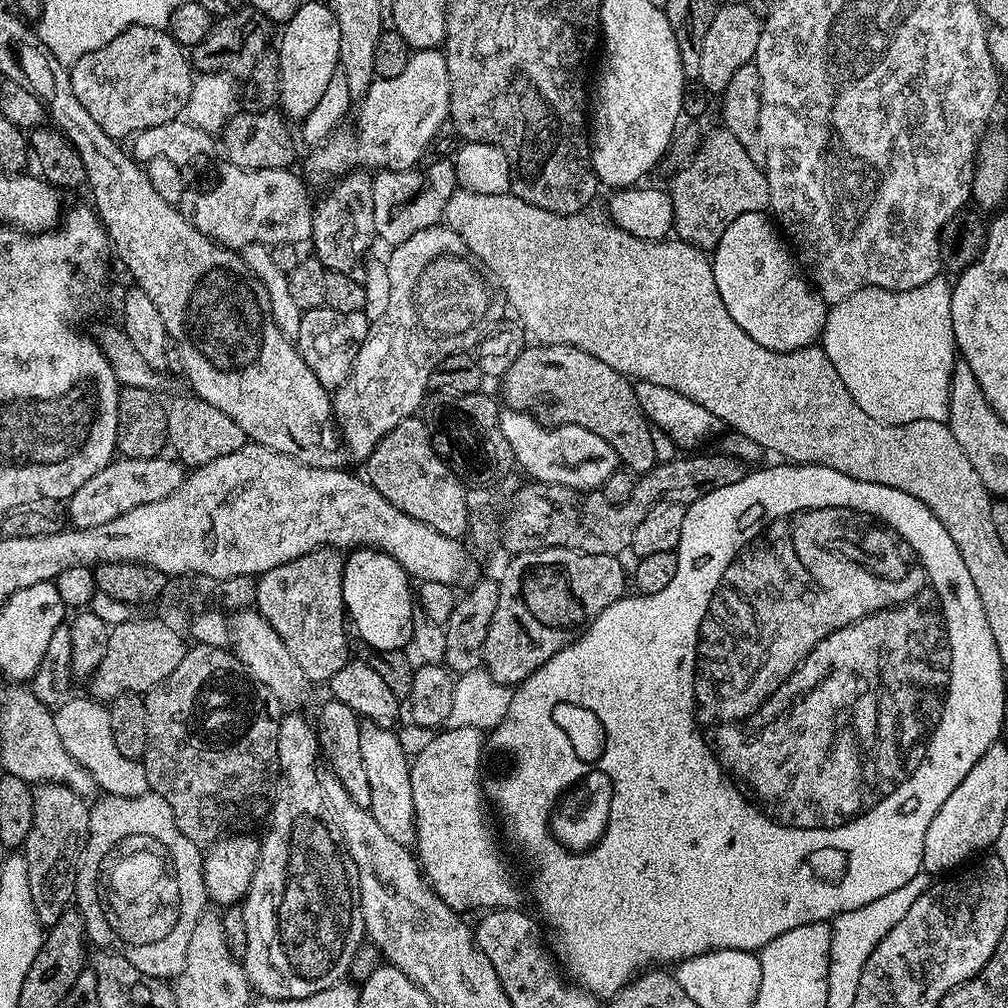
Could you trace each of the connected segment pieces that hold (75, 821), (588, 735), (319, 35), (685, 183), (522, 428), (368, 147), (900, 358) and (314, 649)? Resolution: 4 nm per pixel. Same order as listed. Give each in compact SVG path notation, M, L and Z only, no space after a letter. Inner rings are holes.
M61 784L35 785L34 822L22 845L22 855L30 870L30 898L41 925L58 922L63 912L69 911L76 895L76 871L80 869L80 855L84 852L90 804L83 796Z
M776 462L776 463L780 463L780 464L776 464L776 465L774 465L774 466L773 466L773 468L760 468L760 469L758 469L758 470L757 470L757 472L756 472L756 469L755 469L755 470L752 470L752 471L749 471L749 473L748 473L748 475L747 475L747 476L744 476L744 477L743 477L743 478L742 478L742 482L734 482L734 483L733 483L733 484L731 484L731 485L730 485L730 486L718 486L718 490L710 490L710 491L709 491L709 492L707 492L707 493L706 493L706 494L705 494L705 495L704 495L704 496L703 496L703 497L702 497L702 498L698 498L698 502L694 502L694 503L693 503L693 504L689 504L689 505L687 505L687 507L685 507L685 510L684 510L684 517L683 517L683 518L682 518L682 538L681 538L681 539L680 539L680 541L679 541L679 542L678 542L678 546L677 546L677 547L676 547L676 551L675 551L675 553L676 553L676 561L677 561L677 562L678 562L678 570L674 570L674 578L673 578L673 580L672 580L672 581L670 581L670 586L666 586L666 590L658 590L658 594L650 594L650 595L649 595L649 596L641 596L641 595L639 595L639 594L625 594L625 595L623 595L623 596L621 596L621 597L620 597L620 599L618 599L618 600L615 600L615 602L614 602L614 603L613 603L613 604L611 604L611 605L610 605L610 606L606 606L606 610L602 610L602 614L598 614L598 615L597 615L597 616L596 616L596 617L594 617L594 619L592 619L592 623L591 623L591 624L589 624L589 625L587 625L587 627L585 627L585 628L584 628L584 629L583 629L583 631L581 631L581 632L580 632L580 633L579 633L579 635L577 635L577 636L576 636L576 637L575 637L575 639L573 639L573 641L572 641L572 643L571 643L571 644L568 644L568 645L567 645L567 646L565 646L565 647L564 647L564 648L563 648L563 649L562 649L562 650L561 650L561 652L556 652L556 653L555 653L555 654L554 654L554 655L553 655L553 656L552 656L552 657L550 657L550 658L549 658L549 659L548 659L548 661L547 661L547 662L545 662L545 664L544 664L544 665L542 665L542 666L541 666L541 668L539 668L539 669L538 669L538 670L534 670L534 671L533 671L533 672L531 672L531 673L530 673L530 675L528 675L528 677L527 677L527 678L526 678L526 679L525 679L525 680L524 680L524 681L523 681L523 682L521 682L521 684L519 684L519 685L518 685L518 687L517 687L517 688L516 688L516 689L515 689L515 691L513 691L513 692L512 692L512 701L511 701L511 702L510 702L510 706L509 706L509 707L508 707L508 709L507 709L507 710L506 710L506 718L502 718L502 722L501 722L501 723L500 723L500 724L499 724L499 725L497 725L497 727L496 727L496 728L493 728L493 729L491 729L491 731L489 731L489 732L488 732L488 733L487 733L487 736L486 736L486 748L487 748L487 751L488 751L488 752L489 752L489 753L491 753L491 752L501 752L501 754L502 754L502 755L504 755L504 773L502 773L502 774L501 774L501 776L500 776L500 777L496 777L496 776L488 776L488 775L485 775L485 776L484 776L484 777L483 777L483 780L482 780L482 787L483 787L483 789L484 789L484 792L485 792L485 795L486 795L486 796L487 796L487 799L488 799L488 800L489 800L489 801L490 801L490 804L491 804L491 807L492 807L492 804L493 804L493 806L494 806L494 807L496 807L496 808L497 808L497 810L498 810L498 811L500 811L500 820L501 820L501 822L502 822L502 823L504 823L504 832L505 832L505 834L506 834L506 835L508 835L508 840L509 840L509 842L510 842L510 843L512 843L512 844L513 844L513 846L514 846L514 847L516 847L516 848L517 848L517 850L518 850L518 851L520 851L520 852L521 852L521 854L522 854L522 855L524 855L524 856L525 856L525 858L526 858L526 859L528 859L528 868L529 868L529 870L530 870L530 871L532 871L532 896L533 896L533 898L534 898L534 899L536 899L536 904L537 904L537 906L538 906L538 907L540 907L540 916L541 916L541 917L540 917L540 916L539 916L539 919L540 919L540 920L541 920L541 921L543 921L543 923L544 923L544 924L545 924L545 925L546 925L546 928L547 928L547 924L546 924L546 923L548 923L548 928L549 928L549 930L550 930L550 931L552 931L552 936L553 936L553 938L554 938L554 939L556 939L556 948L555 948L555 944L554 944L554 952L555 952L555 955L556 955L556 956L557 956L557 957L558 957L558 964L559 964L559 967L560 967L560 968L561 968L561 969L563 969L563 971L564 971L564 972L565 972L565 973L567 973L567 975L568 975L568 976L569 976L569 977L571 977L571 979L572 979L572 980L573 980L573 981L575 981L575 983L577 983L577 984L579 984L579 985L580 985L580 987L581 987L581 988L585 988L585 989L586 989L586 990L587 990L587 991L588 991L588 992L590 992L590 993L592 993L592 995L593 995L593 996L595 996L595 997L597 997L597 998L611 998L611 997L613 997L613 996L615 996L615 995L616 995L616 993L618 993L618 992L620 992L620 991L621 991L621 990L623 990L623 989L624 989L624 987L625 987L625 986L626 986L626 985L628 985L628 983L630 983L630 981L632 981L632 979L634 979L634 977L635 977L635 976L636 976L636 975L637 975L637 973L639 973L639 972L640 972L640 971L641 971L641 970L648 970L648 969L651 969L651 968L652 968L652 967L653 967L653 966L672 966L672 965L675 965L675 964L676 964L676 963L677 963L677 962L681 962L681 961L684 961L684 960L686 960L686 959L692 959L692 958L694 958L694 957L695 957L695 956L696 956L696 955L701 955L701 954L702 954L702 953L704 953L704 952L708 952L708 951L720 951L720 950L726 950L726 949L727 949L727 948L729 948L729 949L730 949L730 950L738 950L738 951L748 951L748 952L753 952L753 953L755 953L755 952L756 952L756 951L757 951L757 950L759 950L759 949L762 949L762 948L764 948L764 947L765 947L765 946L767 946L767 945L768 945L768 944L769 944L769 943L770 943L770 942L774 942L774 938L778 938L778 937L779 937L779 936L781 936L781 935L782 935L782 934L786 934L786 930L794 930L794 929L795 929L795 928L797 928L797 927L798 927L798 926L806 926L806 925L807 925L807 924L823 924L823 923L825 923L825 922L828 922L828 921L831 921L831 920L832 920L832 918L833 918L833 917L836 917L836 916L838 916L838 915L840 915L840 914L842 914L842 913L843 913L843 912L844 912L844 911L850 911L850 910L856 910L856 909L858 909L858 908L859 908L859 907L862 907L862 906L866 906L866 904L867 904L867 903L870 903L870 902L875 902L875 901L877 901L877 900L878 900L878 898L882 898L882 896L883 896L883 895L886 895L886 894L888 894L888 893L889 893L889 892L890 892L890 891L892 891L892 890L896 890L896 889L898 889L898 887L900 887L900 886L903 886L903 885L905 885L905 884L906 884L906 882L908 882L908 881L910 881L910 878L912 878L912 877L914 877L914 876L915 876L915 875L918 875L918 874L920 874L920 873L921 873L921 872L922 872L922 846L923 846L923 845L924 845L924 835L925 835L925 834L926 834L926 830L927 830L927 829L928 829L928 827L930 827L930 822L934 822L934 814L938 814L938 810L942 810L942 802L946 802L946 798L950 798L950 794L954 794L954 790L955 790L955 789L956 789L956 788L957 788L957 787L958 787L958 785L960 785L960 783L961 783L961 782L962 782L962 778L966 778L966 774L970 774L970 770L971 770L971 769L972 769L972 768L973 768L973 766L974 766L974 762L978 762L978 758L982 758L982 754L986 754L986 750L990 750L990 746L991 746L991 745L992 745L992 744L994 744L994 743L997 743L997 741L999 741L999 740L1000 740L1000 739L1001 739L1001 736L1000 736L1000 727L1002 727L1002 726L1003 726L1003 724L1004 724L1004 672L1006 672L1006 665L1005 665L1005 664L1004 664L1004 663L1003 663L1003 662L1002 662L1002 658L1001 658L1001 657L1000 657L1000 655L999 655L999 654L998 654L998 646L994 646L994 634L990 634L990 622L986 622L986 610L982 610L982 602L981 602L981 601L980 601L980 599L979 599L979 598L978 598L978 594L977 594L977 593L976 593L976 592L973 592L973 590L972 590L972 583L971 583L971 582L970 582L970 570L966 570L966 569L965 569L965 568L964 568L964 563L963 563L963 562L962 562L962 554L958 554L958 546L954 546L954 538L950 538L950 537L949 537L949 536L948 536L948 535L947 535L947 534L946 534L946 530L945 530L945 529L944 529L944 528L941 528L941 527L940 527L940 523L939 523L939 522L937 522L937 521L936 521L936 520L933 520L933 518L932 518L932 513L931 513L931 512L929 512L929 511L927 511L927 510L926 510L926 509L925 509L925 507L924 507L924 505L923 505L923 504L921 504L921 503L919 503L919 502L918 502L918 501L917 501L917 499L916 499L916 497L914 497L914 496L906 496L906 495L903 495L903 494L902 494L902 493L900 493L900 492L899 492L899 491L898 491L898 490L897 490L897 489L896 489L896 488L891 488L891 487L890 487L890 486L882 486L882 485L881 485L881 484L875 484L875 483L874 483L874 482L862 482L862 481L861 481L861 480L859 480L859 479L858 479L858 478L850 478L850 477L849 477L849 476L847 476L847 475L846 475L846 474L842 474L842 473L841 473L841 472L839 472L839 471L838 471L838 470L834 470L834 469L833 469L833 468L827 468L827 467L826 467L826 466L825 466L825 464L793 464L793 463L791 463L791 462ZM556 700L561 700L561 701L562 701L562 702L563 702L563 700L576 700L576 709L574 709L574 710L575 710L575 712L576 712L576 788L575 788L575 790L573 790L573 792L572 792L572 793L571 793L571 796L570 796L570 800L573 800L573 804L572 804L572 852L571 852L571 850L570 850L570 849L568 849L568 848L567 848L567 846L566 846L566 845L564 845L564 844L559 844L559 842L558 842L558 841L556 841L556 840L555 840L555 838L554 838L554 837L552 837L552 828L551 828L551 826L550 826L550 825L548 825L548 811L550 811L550 810L551 810L551 808L552 808L552 807L554 807L554 806L555 806L555 804L556 804L556 799L561 799L561 797L563 797L563 796L564 796L564 795L565 795L565 793L564 793L564 791L563 791L563 790L561 790L561 789L560 789L560 784L564 784L564 776L568 776L568 780L572 780L572 768L564 768L564 764L568 764L568 756L564 756L564 752L568 752L568 743L570 743L570 738L569 738L569 737L568 737L568 736L567 736L567 734L562 734L562 726L561 726L561 725L560 725L560 723L559 723L559 722L558 722L558 716L557 716L557 713L556 713L556 712L555 712L555 711L554 711L554 710L553 710L553 708L552 708L552 704L556 704ZM600 804L608 804L608 817L606 817L606 818L605 818L605 820L604 820L604 829L602 829L602 830L601 830L601 832L600 832L600 824L599 824L599 822L598 822L598 821L596 821L596 811L598 811L598 810L599 810L599 808L600 808Z
M301 3L300 8L283 25L278 36L278 51L280 53L280 103L283 115L292 122L303 122L318 106L326 85L338 70L338 18L332 13L331 7L324 4Z
M717 126L709 134L704 149L698 152L672 180L672 226L675 235L687 244L701 250L712 250L734 218L742 218L742 214L751 212L764 212L769 207L770 186L763 167L756 165L754 158L746 154L746 146L742 146L742 142L738 142L726 127Z
M505 407L500 413L500 425L506 442L510 442L512 459L522 471L538 484L557 484L574 488L578 492L603 489L606 478L621 467L618 454L608 442L590 434L582 426L557 424L545 426L529 412Z
M422 48L413 51L406 70L395 78L373 79L370 90L360 101L356 112L356 136L337 131L323 144L311 149L308 172L312 176L340 176L361 164L371 170L401 172L417 167L424 151L429 151L440 128L449 119L450 74L443 51Z
M937 278L914 290L902 290L901 292L891 292L885 288L863 288L850 294L850 298L829 307L822 337L823 350L830 358L834 370L838 370L838 378L842 378L842 382L846 382L846 390L850 394L850 398L854 398L854 402L858 402L858 406L862 406L862 410L866 410L866 414L870 414L870 418L883 424L909 424L919 420L947 421L948 407L950 406L950 378L958 363L954 326L950 318L951 297L952 284L949 281L944 281L944 278Z
M318 548L315 552L307 552L302 558L294 558L294 562L286 562L274 570L265 572L256 580L255 611L260 613L270 626L286 642L286 650L294 654L294 662L302 666L302 674L310 682L316 680L331 681L338 670L348 663L348 632L346 627L346 613L344 599L342 598L342 574L344 573L345 557L334 548Z

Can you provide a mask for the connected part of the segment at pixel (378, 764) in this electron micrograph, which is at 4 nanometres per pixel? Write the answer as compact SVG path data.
M364 722L360 725L362 742L362 766L366 766L366 782L370 782L370 806L374 822L394 838L394 842L405 846L416 842L416 811L414 794L410 786L410 758L402 750L400 737L392 728L382 728L378 724Z

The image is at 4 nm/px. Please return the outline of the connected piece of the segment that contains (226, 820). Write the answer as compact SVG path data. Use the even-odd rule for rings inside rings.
M196 644L185 651L170 678L144 696L146 706L146 750L142 757L148 787L162 797L178 822L178 830L190 842L211 846L229 835L240 834L255 820L263 821L278 787L278 730L282 705L266 686L254 680L228 648Z

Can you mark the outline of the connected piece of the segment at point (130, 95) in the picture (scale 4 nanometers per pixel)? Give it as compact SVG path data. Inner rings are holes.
M132 24L122 30L114 42L106 42L106 46L78 58L70 71L78 102L86 106L90 118L94 118L94 122L98 122L98 126L102 126L102 130L106 130L106 134L110 134L117 142L123 141L123 136L132 138L138 132L150 130L150 126L162 126L177 119L181 115L180 111L192 100L194 68L189 53L184 45L172 37L171 32L163 28Z

